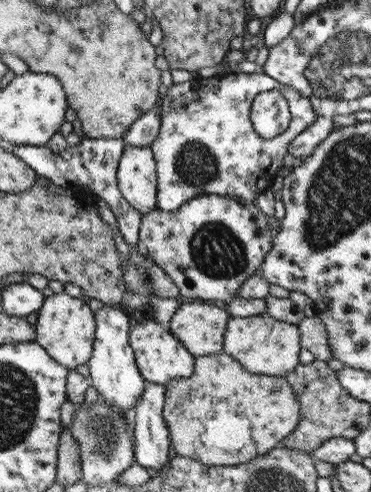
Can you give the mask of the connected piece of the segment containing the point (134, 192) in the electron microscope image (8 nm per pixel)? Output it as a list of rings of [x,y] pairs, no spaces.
[[[124,145],[116,181],[123,199],[140,215],[156,208],[156,169],[150,146]]]

